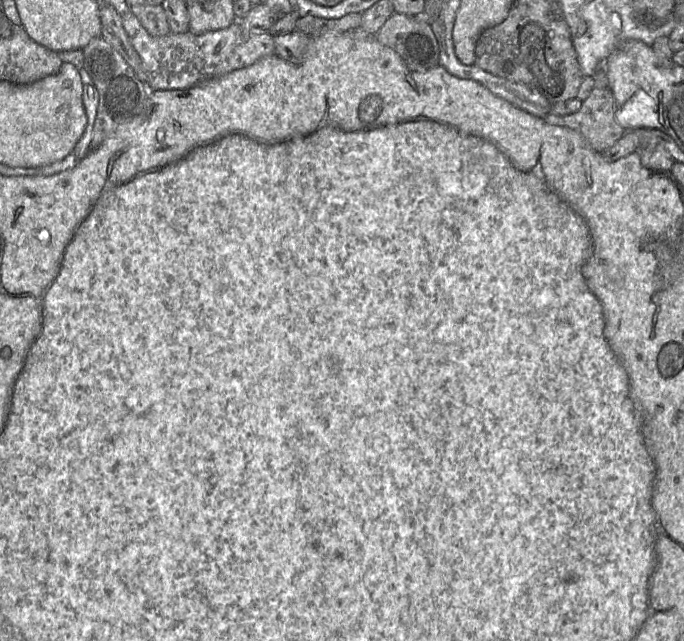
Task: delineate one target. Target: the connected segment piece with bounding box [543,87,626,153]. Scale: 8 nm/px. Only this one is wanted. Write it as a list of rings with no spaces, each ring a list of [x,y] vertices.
[[[594,87],[576,113],[559,116],[550,111],[543,120],[579,132],[598,153],[610,148],[626,133],[616,121],[615,100],[609,88]]]

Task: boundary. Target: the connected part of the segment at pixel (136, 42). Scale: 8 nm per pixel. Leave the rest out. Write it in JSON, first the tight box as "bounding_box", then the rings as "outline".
{"bounding_box":[121,11,275,91],"outline":[[[132,11],[121,16],[131,44],[141,58],[146,85],[150,91],[186,89],[251,66],[261,58],[275,55],[274,35],[262,33],[244,37],[238,19],[226,29],[201,35],[187,31],[183,34],[170,32],[166,36],[156,37],[147,32]]]}

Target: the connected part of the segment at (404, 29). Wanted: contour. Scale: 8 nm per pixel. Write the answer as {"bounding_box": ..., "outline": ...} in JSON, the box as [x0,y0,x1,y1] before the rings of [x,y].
{"bounding_box":[375,13,439,71],"outline":[[[394,13],[375,38],[397,52],[411,70],[427,71],[439,65],[438,41],[426,21]]]}

